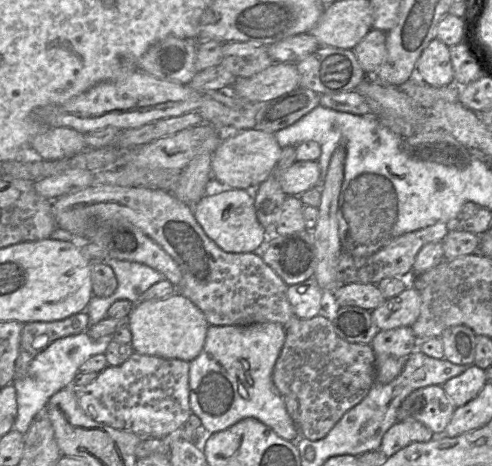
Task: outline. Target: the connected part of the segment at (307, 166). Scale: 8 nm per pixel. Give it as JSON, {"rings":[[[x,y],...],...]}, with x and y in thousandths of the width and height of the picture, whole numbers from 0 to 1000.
{"rings":[[[600,345],[569,376],[569,395],[583,421],[610,421],[646,399],[650,358],[644,345]]]}

